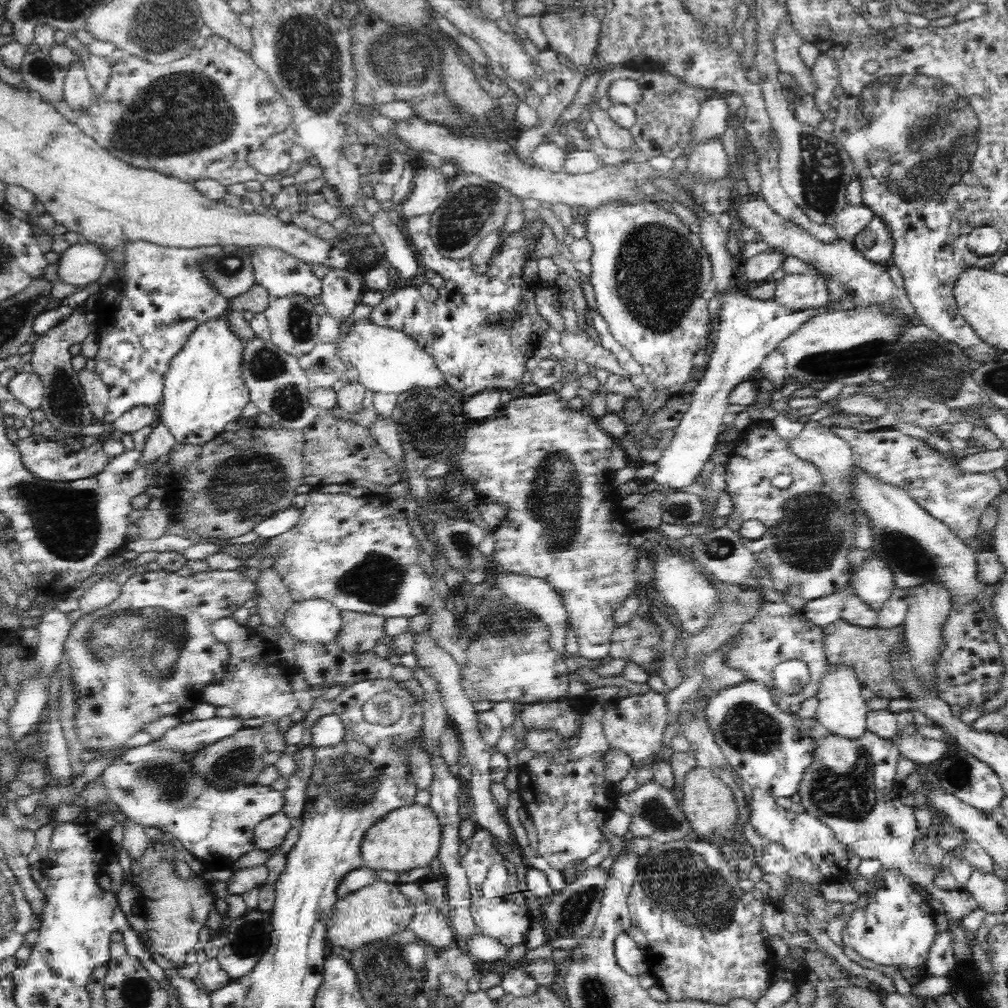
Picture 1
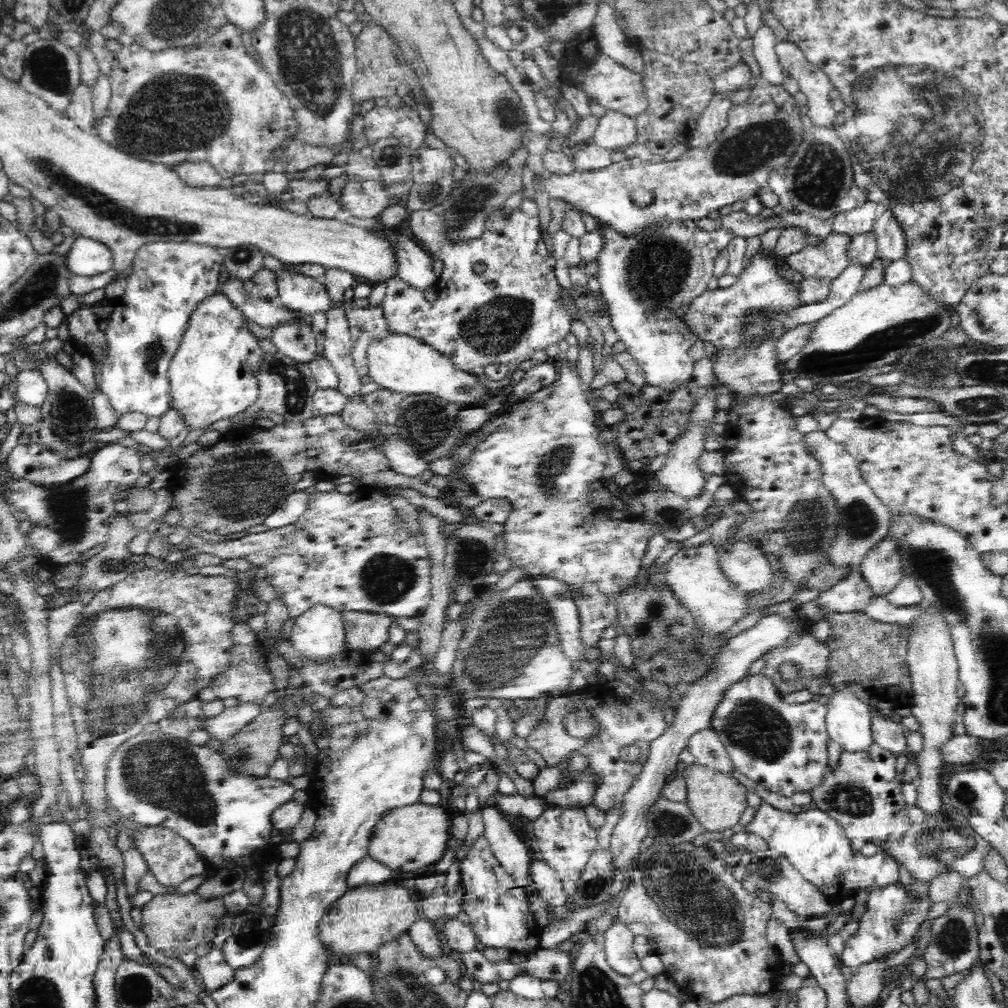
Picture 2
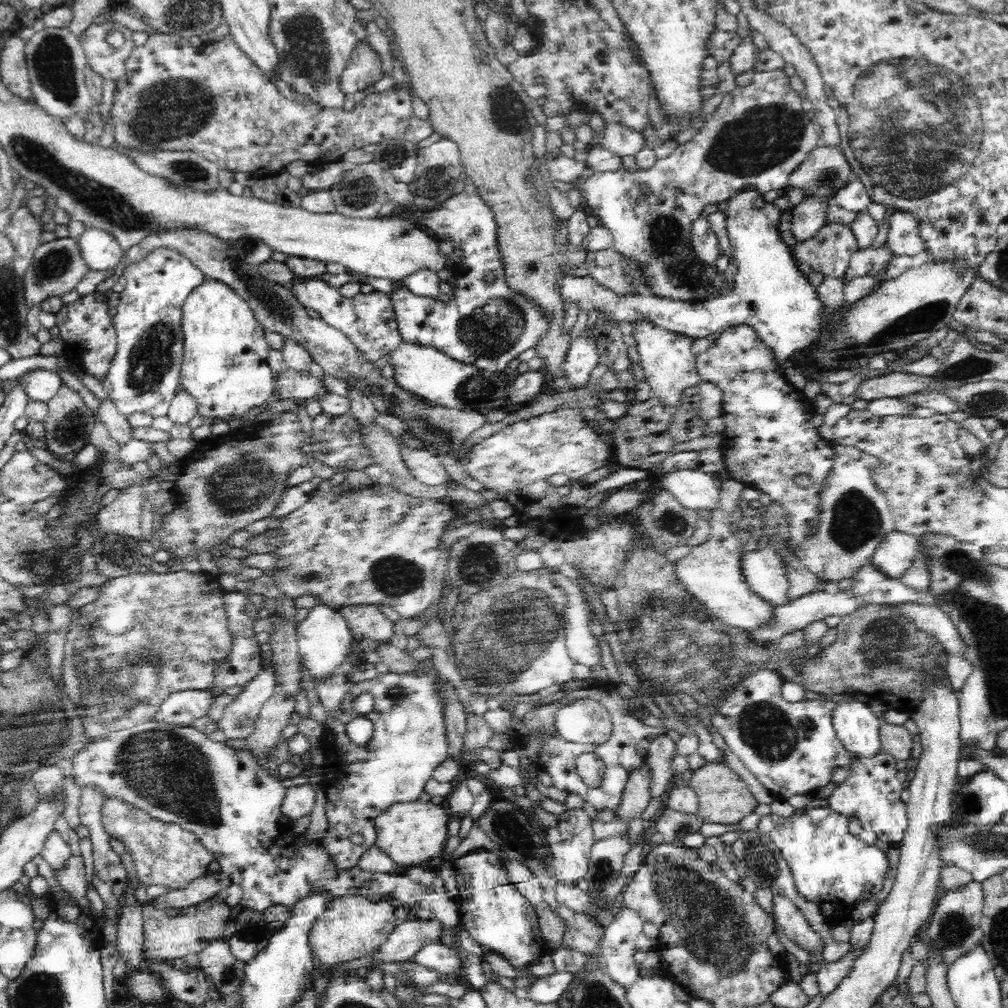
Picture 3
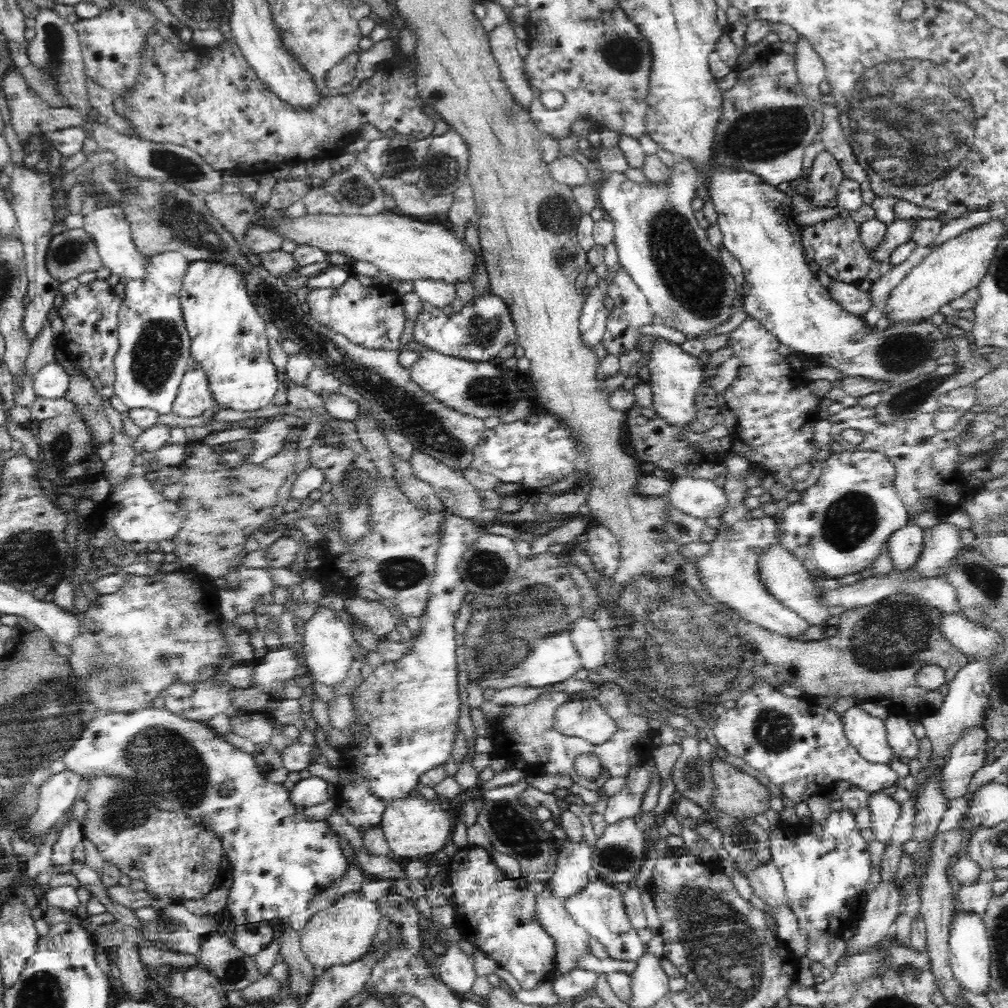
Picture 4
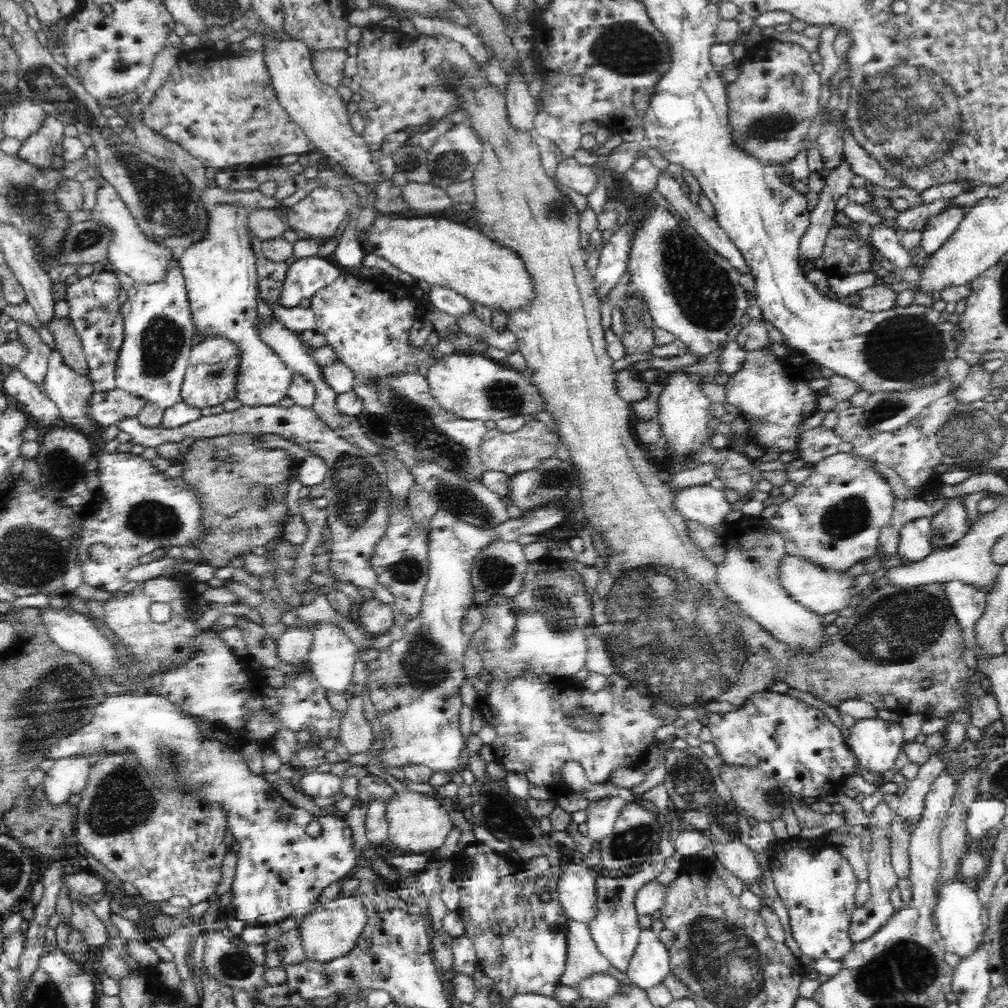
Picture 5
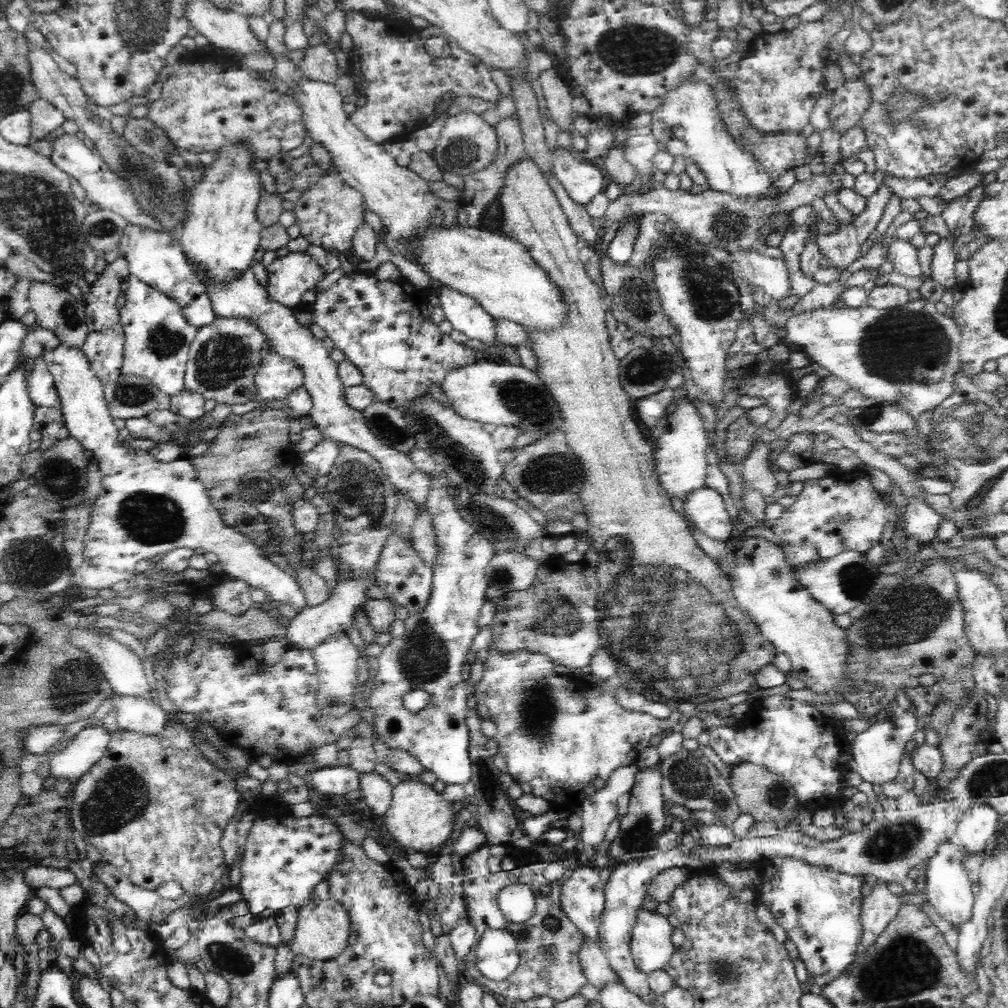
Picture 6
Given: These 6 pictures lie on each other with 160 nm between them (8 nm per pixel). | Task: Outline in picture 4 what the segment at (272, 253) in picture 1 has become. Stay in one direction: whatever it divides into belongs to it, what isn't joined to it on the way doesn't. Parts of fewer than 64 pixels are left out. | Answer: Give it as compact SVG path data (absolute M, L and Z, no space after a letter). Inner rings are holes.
M352 275L340 288L318 288L308 292L309 315L320 325L348 338L350 342L374 350L394 350L400 344L407 320L401 297L392 292L389 285L362 286Z

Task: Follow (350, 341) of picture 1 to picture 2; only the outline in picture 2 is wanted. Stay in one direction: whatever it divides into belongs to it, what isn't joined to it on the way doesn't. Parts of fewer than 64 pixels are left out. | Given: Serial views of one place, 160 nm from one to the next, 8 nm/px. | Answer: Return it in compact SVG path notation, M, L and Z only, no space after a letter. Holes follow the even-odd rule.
M391 333L372 340L366 350L366 360L370 382L378 382L380 388L402 396L430 394L444 402L464 406L482 405L490 398L485 379L460 370L434 347L413 336Z

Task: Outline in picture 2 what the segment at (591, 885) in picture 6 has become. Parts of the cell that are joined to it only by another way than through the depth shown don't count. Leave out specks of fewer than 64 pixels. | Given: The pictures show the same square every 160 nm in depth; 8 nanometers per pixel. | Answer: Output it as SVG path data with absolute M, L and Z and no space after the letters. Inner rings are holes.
M582 807L546 808L546 810L540 814L540 817L533 821L534 834L536 834L536 838L538 838L538 848L542 850L544 862L556 872L556 877L561 883L568 880L577 882L586 867L586 864L589 862L591 854L599 848L598 841L596 841L597 830L588 824Z

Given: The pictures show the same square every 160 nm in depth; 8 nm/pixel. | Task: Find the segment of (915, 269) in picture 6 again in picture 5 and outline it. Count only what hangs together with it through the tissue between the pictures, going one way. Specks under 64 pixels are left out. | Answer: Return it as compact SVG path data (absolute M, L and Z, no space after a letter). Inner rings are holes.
M880 223L872 226L870 232L871 244L876 248L882 257L890 261L896 268L910 268L912 256L909 250L905 250L900 243L900 231L888 226L888 223Z

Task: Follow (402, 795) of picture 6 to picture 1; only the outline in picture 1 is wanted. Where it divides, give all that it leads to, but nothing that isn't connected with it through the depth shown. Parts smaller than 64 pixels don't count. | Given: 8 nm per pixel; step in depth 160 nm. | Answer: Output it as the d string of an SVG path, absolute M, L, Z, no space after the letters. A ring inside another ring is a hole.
M412 804L398 808L383 816L366 832L361 846L362 869L406 873L416 868L427 867L434 858L437 858L440 840L442 840L442 827L436 813L429 806Z

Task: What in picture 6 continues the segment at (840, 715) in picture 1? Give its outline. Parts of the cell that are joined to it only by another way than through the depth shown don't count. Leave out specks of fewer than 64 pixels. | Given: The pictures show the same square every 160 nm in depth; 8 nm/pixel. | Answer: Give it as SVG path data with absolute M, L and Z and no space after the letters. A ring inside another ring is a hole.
M915 708L912 711L900 712L883 722L874 723L868 730L858 734L854 742L848 744L853 755L852 769L862 777L864 784L881 787L887 782L894 782L898 777L905 746L918 731L916 711Z

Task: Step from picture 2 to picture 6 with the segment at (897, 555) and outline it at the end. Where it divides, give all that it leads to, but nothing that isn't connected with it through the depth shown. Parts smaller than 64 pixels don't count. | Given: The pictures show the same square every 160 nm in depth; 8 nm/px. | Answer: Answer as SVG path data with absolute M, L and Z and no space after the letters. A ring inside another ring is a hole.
M912 497L904 507L904 531L907 537L919 540L923 548L930 540L937 537L942 524L942 517L934 508L924 503L922 497Z

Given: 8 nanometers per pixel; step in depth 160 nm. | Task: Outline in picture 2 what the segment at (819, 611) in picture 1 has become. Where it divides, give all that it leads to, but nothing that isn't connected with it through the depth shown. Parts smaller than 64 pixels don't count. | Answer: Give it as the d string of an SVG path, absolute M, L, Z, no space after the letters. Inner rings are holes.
M857 569L852 570L828 590L822 591L815 604L819 604L825 614L856 612L868 606L870 600L874 600L875 597L866 580L862 578L862 573Z

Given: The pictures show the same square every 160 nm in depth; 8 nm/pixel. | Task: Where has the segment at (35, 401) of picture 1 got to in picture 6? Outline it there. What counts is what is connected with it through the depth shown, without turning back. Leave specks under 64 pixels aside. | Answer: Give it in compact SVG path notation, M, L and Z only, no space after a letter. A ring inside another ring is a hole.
M62 343L54 350L46 351L42 356L48 370L53 374L53 380L60 398L60 409L64 422L72 437L74 437L85 449L94 453L93 458L98 463L102 473L102 490L92 505L90 525L83 542L84 562L73 572L73 585L80 588L112 588L118 581L130 582L136 574L135 566L140 560L151 560L156 554L166 554L177 548L203 548L205 552L214 552L219 563L223 565L226 574L233 579L242 579L254 588L264 590L266 598L273 604L291 604L299 613L308 607L306 595L300 589L296 579L280 569L268 558L264 557L257 545L252 543L248 536L223 524L218 509L212 504L204 483L195 474L194 465L189 458L183 456L174 462L158 462L152 458L152 464L148 460L134 462L136 451L134 447L124 448L118 441L118 428L112 423L113 418L108 411L108 405L104 397L105 384L94 374L88 357L82 352L82 347L68 347Z

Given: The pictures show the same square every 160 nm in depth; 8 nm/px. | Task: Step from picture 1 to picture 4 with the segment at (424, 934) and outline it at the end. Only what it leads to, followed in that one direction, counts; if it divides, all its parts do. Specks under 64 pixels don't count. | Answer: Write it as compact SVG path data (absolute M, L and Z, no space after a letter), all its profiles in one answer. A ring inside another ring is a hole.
M456 926L446 928L443 938L450 942L450 946L442 956L431 955L429 951L428 959L433 966L437 978L448 985L453 992L463 996L472 990L475 978L473 958L464 954L458 946L462 939L462 933Z

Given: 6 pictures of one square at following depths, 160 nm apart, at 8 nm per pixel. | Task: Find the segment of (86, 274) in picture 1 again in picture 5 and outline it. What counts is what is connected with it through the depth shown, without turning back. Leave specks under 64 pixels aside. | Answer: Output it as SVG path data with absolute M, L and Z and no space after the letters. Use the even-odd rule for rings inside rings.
M108 181L100 184L96 197L96 204L91 209L91 219L94 219L94 222L102 223L102 226L108 227L112 231L111 244L107 249L107 260L114 271L123 272L132 277L135 282L143 284L155 284L156 281L162 281L164 273L167 272L167 266L171 264L171 261L177 260L178 253L173 252L166 245L149 240L142 233L136 218Z

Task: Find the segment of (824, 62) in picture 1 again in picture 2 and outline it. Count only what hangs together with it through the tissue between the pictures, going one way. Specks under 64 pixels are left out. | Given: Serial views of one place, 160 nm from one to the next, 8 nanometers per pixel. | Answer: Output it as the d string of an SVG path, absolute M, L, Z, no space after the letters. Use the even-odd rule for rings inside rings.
M788 39L777 40L776 55L780 66L799 84L799 97L806 99L806 119L815 126L832 127L837 112L830 105L830 90L834 88L829 76L814 66L804 52Z

